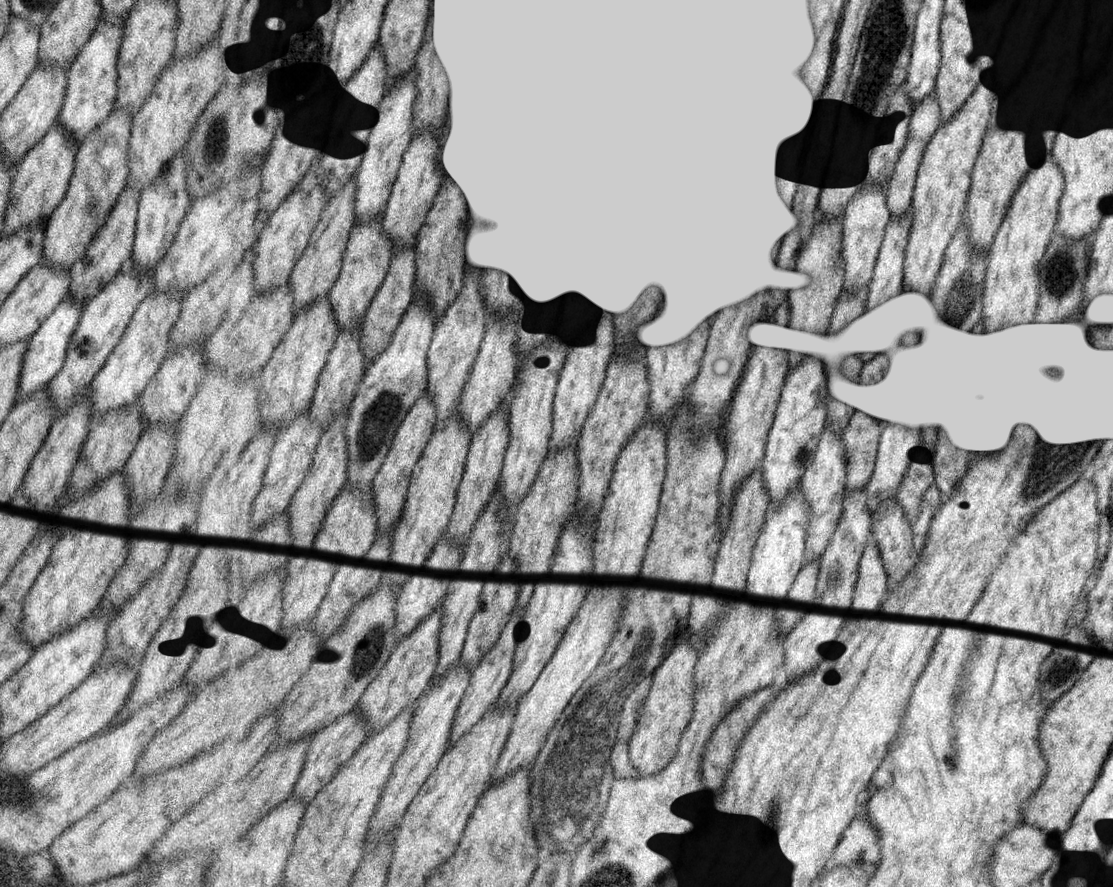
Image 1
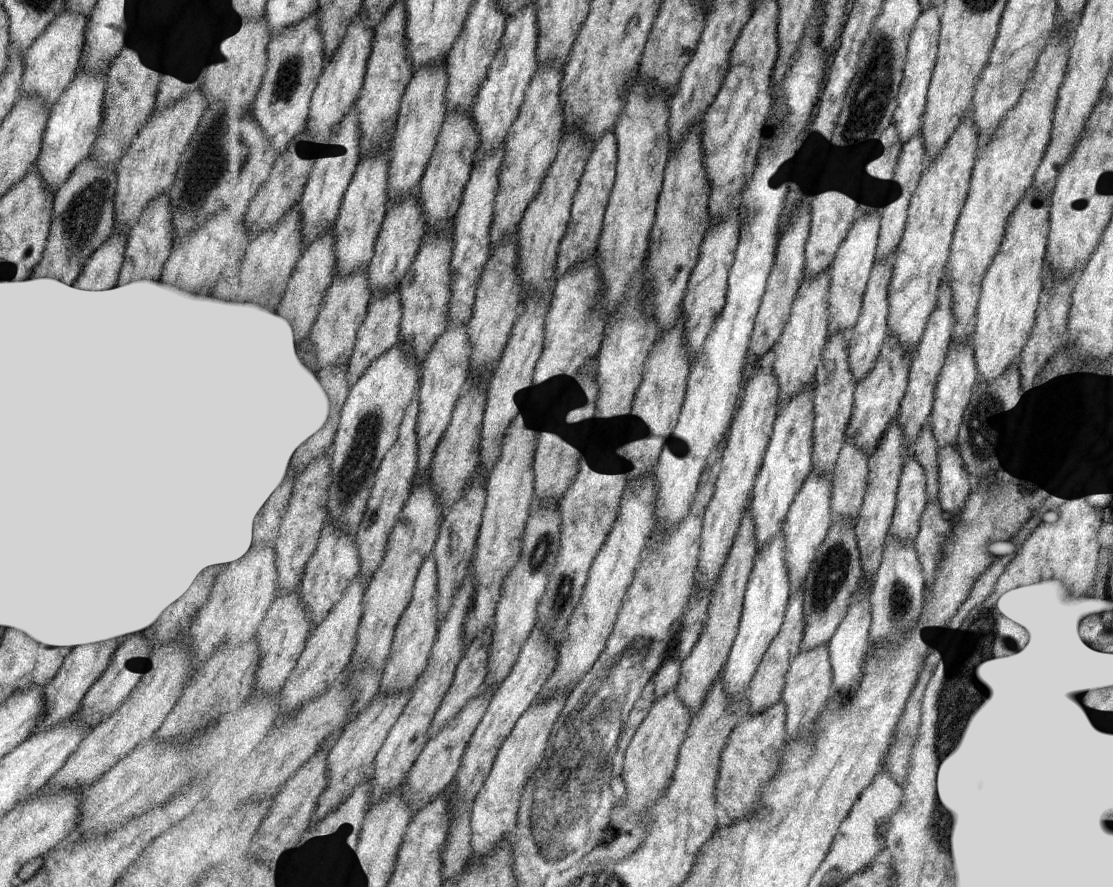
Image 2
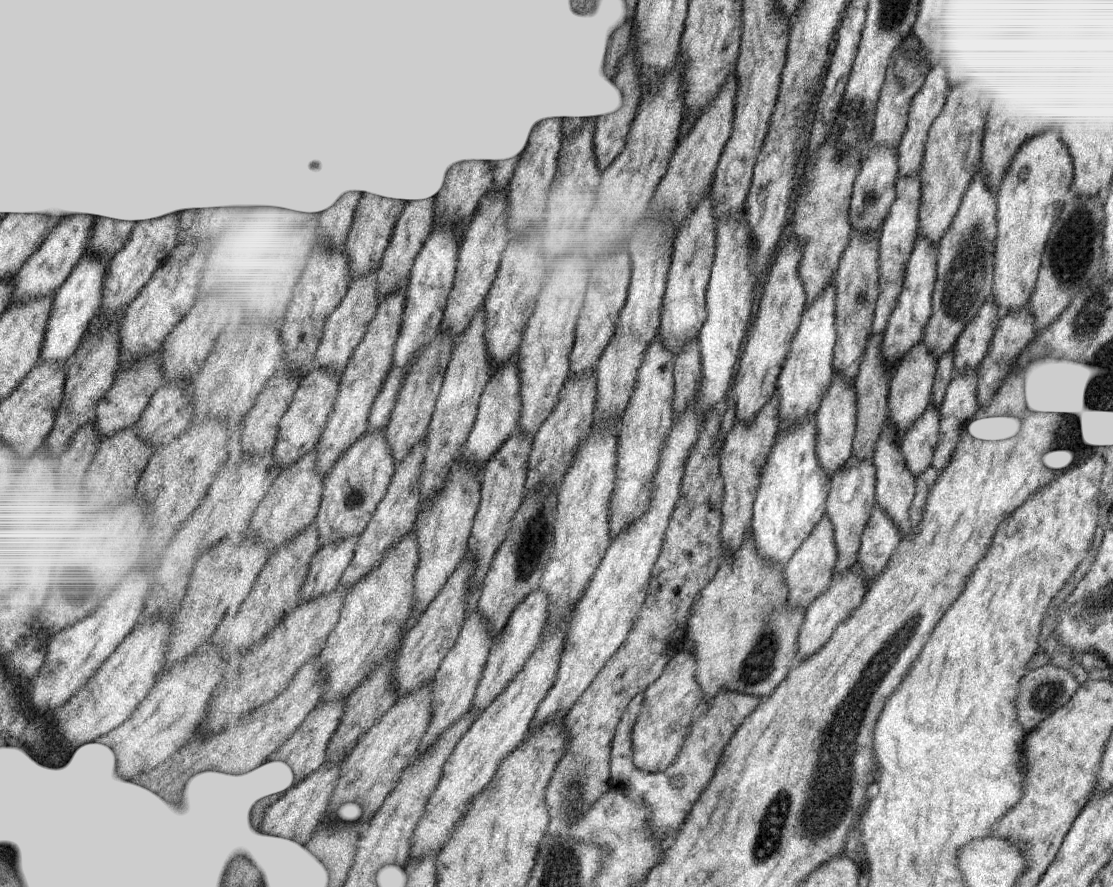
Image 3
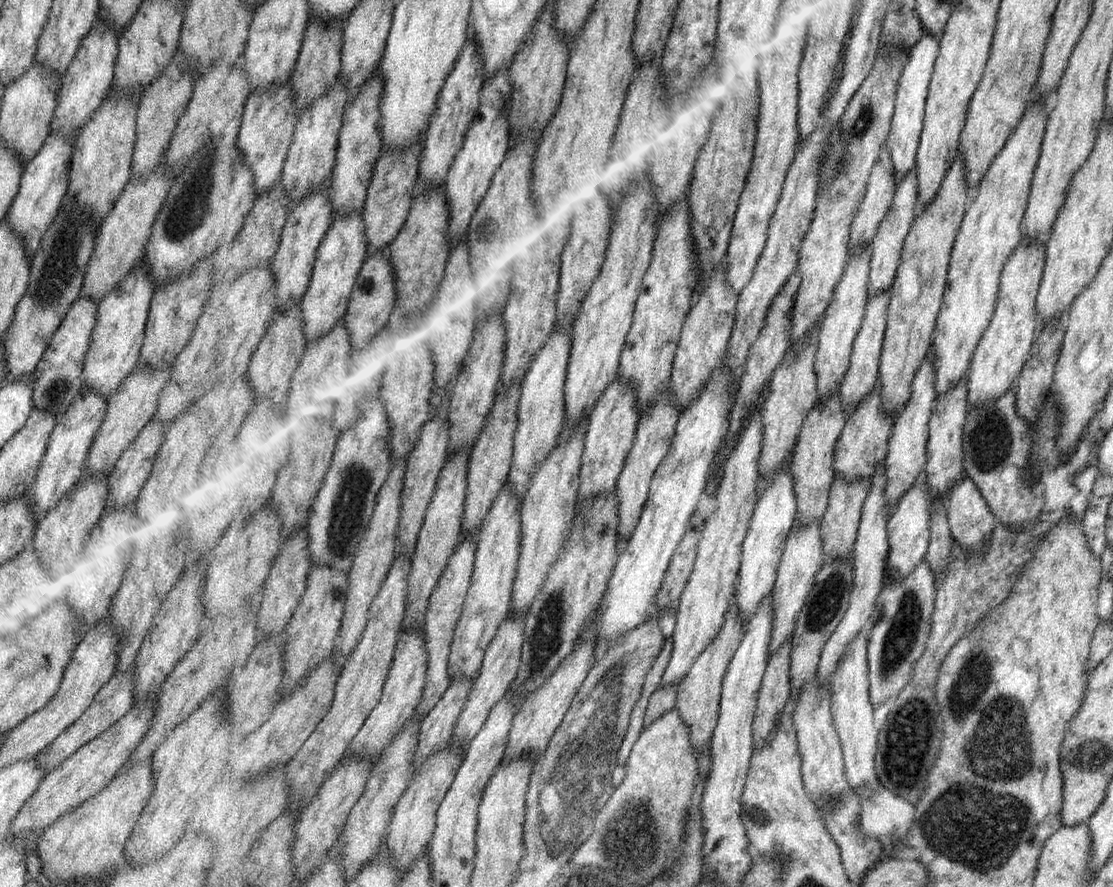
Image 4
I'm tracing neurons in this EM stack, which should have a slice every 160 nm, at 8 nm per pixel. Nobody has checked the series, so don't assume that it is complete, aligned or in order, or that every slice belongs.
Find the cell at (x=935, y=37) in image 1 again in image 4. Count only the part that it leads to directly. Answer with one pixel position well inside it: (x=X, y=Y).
(x=909, y=123)

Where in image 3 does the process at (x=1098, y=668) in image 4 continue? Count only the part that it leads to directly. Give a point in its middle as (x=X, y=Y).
(x=1063, y=755)

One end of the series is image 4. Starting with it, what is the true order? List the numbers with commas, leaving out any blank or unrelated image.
4, 2, 1, 3

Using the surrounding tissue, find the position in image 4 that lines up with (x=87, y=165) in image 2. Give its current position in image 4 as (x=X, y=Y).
(x=81, y=169)

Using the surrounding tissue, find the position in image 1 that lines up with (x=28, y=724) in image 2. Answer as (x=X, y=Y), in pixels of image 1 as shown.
(x=29, y=716)

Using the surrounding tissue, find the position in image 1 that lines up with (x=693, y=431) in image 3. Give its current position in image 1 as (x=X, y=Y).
(x=691, y=445)

